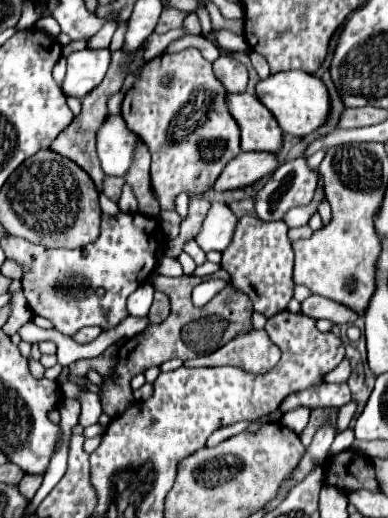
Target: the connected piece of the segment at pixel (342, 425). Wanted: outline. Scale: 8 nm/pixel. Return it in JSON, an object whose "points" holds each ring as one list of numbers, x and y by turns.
{"points":[[349,401,347,405,343,405,343,407,341,407,341,413,339,413,339,423,337,423,339,431,345,431,345,429,349,427,349,421,353,419,355,411,357,411,357,403,355,403,355,401]]}

